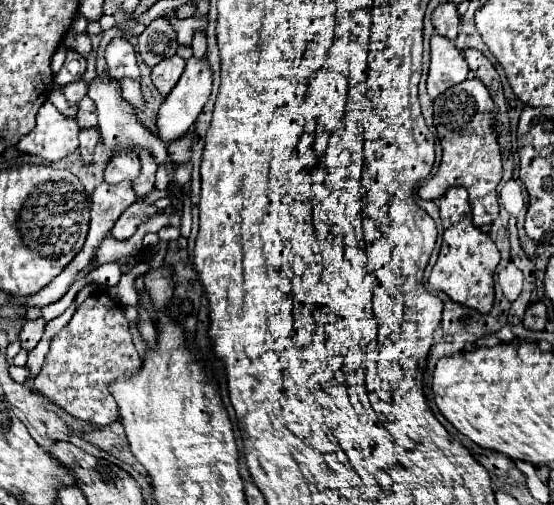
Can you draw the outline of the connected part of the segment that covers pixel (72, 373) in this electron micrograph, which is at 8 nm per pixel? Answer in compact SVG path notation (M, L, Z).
M93 293L51 341L49 355L45 355L33 387L69 415L95 425L109 425L119 419L109 385L119 377L137 375L139 369L141 359L131 343L129 323L123 317L121 305L105 293Z

